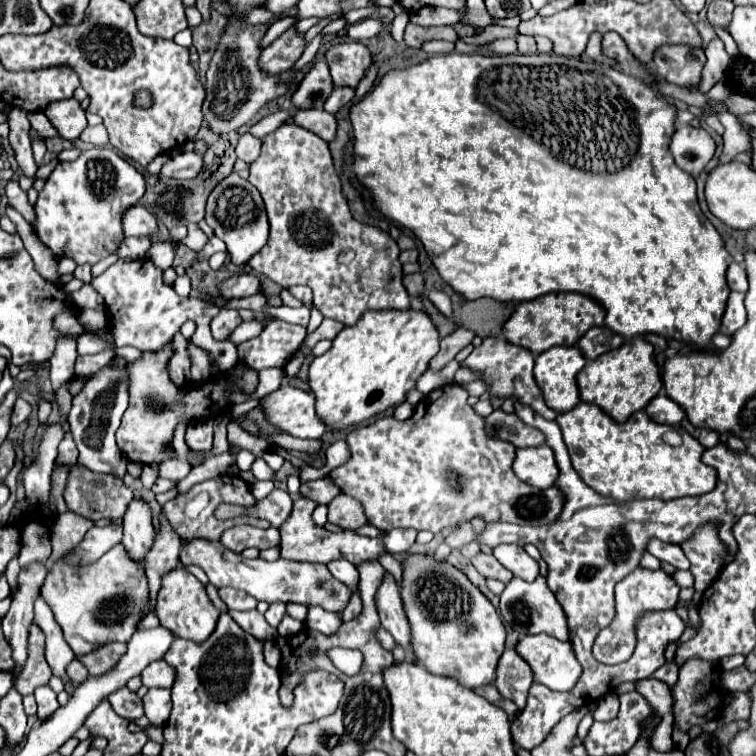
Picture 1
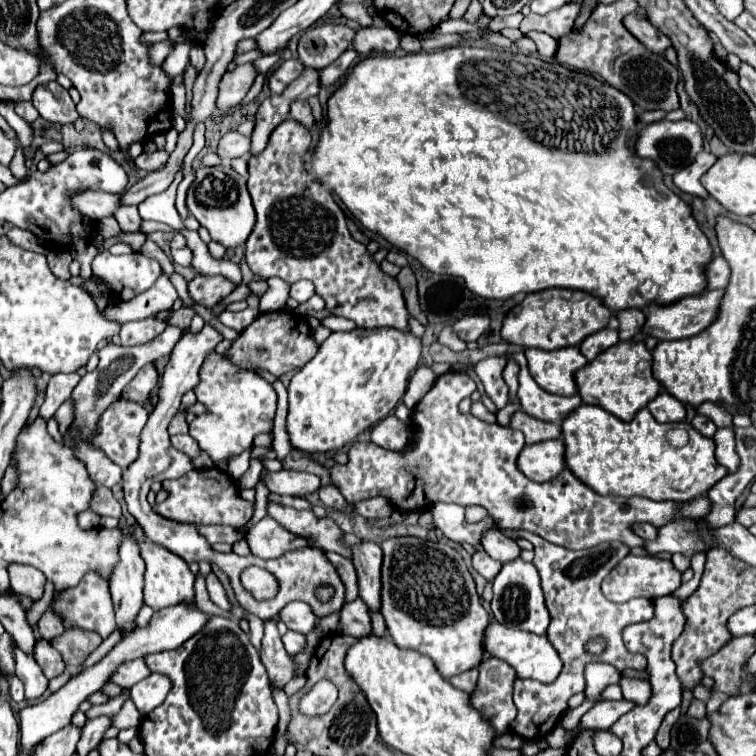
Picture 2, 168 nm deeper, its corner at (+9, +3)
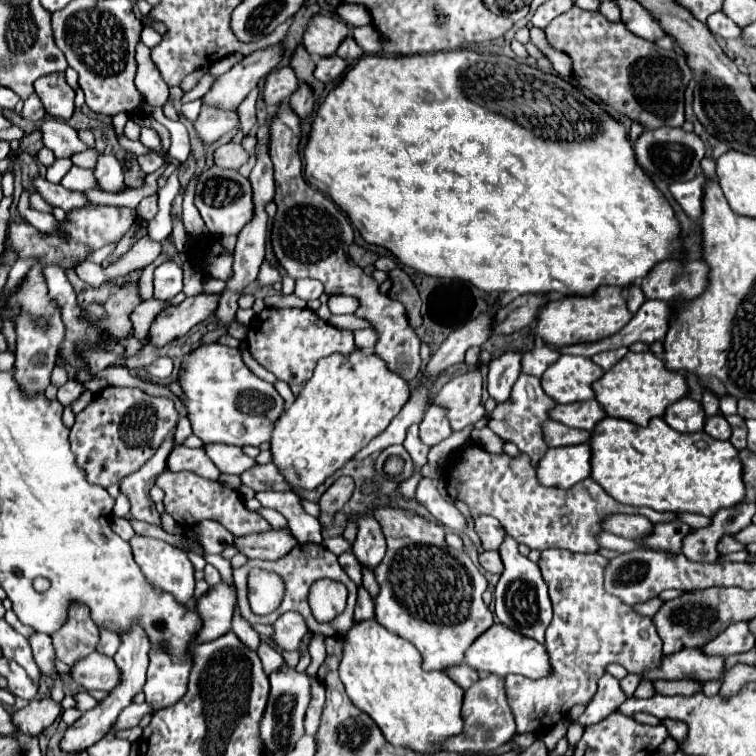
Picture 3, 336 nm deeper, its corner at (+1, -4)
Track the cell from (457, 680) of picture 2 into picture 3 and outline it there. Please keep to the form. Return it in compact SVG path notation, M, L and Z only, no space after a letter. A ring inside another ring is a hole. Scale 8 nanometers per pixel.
M460 663L458 667L450 667L450 671L446 671L446 675L448 675L454 683L458 683L462 689L468 689L472 683L478 681L478 673L476 673L472 667L464 665L464 663Z

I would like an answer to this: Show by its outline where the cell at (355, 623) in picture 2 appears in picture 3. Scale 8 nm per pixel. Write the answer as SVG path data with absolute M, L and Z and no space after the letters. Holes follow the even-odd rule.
M358 587L358 599L356 599L356 611L354 611L354 621L364 621L374 617L374 599L364 587Z

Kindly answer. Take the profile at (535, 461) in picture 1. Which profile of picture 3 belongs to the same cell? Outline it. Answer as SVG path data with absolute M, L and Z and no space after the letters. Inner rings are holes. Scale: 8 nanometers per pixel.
M590 445L552 447L538 463L538 479L546 487L570 489L574 483L590 477Z

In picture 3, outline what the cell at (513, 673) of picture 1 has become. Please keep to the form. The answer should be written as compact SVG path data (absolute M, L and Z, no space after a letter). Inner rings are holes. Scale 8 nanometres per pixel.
M488 675L478 683L474 683L470 689L466 689L464 695L466 695L466 703L462 705L462 719L464 719L462 735L454 735L454 739L448 739L446 743L442 743L442 751L448 751L448 753L474 753L482 749L494 751L516 735L516 725L514 725L512 711L506 703L502 677Z

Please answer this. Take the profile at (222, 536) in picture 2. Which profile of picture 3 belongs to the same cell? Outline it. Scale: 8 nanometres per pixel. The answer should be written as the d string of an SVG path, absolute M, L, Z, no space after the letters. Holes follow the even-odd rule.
M210 519L200 521L196 525L196 531L206 553L220 553L224 547L228 547L234 541L234 535L228 529L224 529L218 521Z

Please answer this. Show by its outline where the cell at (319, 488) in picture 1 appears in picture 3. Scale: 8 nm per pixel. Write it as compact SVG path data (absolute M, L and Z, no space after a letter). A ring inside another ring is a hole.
M266 463L266 465L254 465L250 469L246 469L240 475L242 485L254 489L254 491L288 491L286 481L282 479L282 475L278 473L278 467L274 467L274 463Z

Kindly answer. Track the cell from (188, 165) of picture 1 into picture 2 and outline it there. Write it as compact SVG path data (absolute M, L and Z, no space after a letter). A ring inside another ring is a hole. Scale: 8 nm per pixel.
M156 150L156 152L144 152L140 154L134 162L140 170L146 170L146 172L154 172L154 170L160 170L166 166L170 154L166 150Z

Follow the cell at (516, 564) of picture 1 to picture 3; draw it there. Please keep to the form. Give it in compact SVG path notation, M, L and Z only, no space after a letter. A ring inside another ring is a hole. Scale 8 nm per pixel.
M478 515L478 519L474 519L474 531L478 533L484 549L498 549L504 539L502 525L490 515Z

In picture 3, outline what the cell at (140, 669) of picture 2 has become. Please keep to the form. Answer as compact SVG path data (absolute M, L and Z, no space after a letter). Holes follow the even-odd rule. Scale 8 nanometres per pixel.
M90 653L86 659L80 659L70 667L70 677L86 691L92 691L92 689L110 691L118 683L120 673L112 657Z

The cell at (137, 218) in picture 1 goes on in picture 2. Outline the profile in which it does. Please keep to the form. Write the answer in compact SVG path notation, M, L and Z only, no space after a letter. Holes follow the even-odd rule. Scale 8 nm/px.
M88 190L74 196L72 202L74 202L74 208L78 208L84 216L90 216L92 220L102 220L116 214L116 210L122 206L122 196Z

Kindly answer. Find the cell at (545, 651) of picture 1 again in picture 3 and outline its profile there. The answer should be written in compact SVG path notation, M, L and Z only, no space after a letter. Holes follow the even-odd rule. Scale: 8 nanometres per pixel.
M494 623L492 627L488 627L468 647L464 663L470 665L472 669L476 669L478 673L494 673L494 675L502 675L502 677L506 677L510 673L518 673L518 675L524 675L530 679L540 679L540 677L546 677L550 673L548 653L544 649L544 645L508 629L502 623Z

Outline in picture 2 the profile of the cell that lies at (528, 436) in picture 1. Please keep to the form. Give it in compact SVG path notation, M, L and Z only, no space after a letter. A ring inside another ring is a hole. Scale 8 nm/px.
M522 410L512 414L508 426L514 428L514 430L520 430L526 438L526 444L536 444L536 442L560 438L560 424L550 424L550 422L536 420Z

